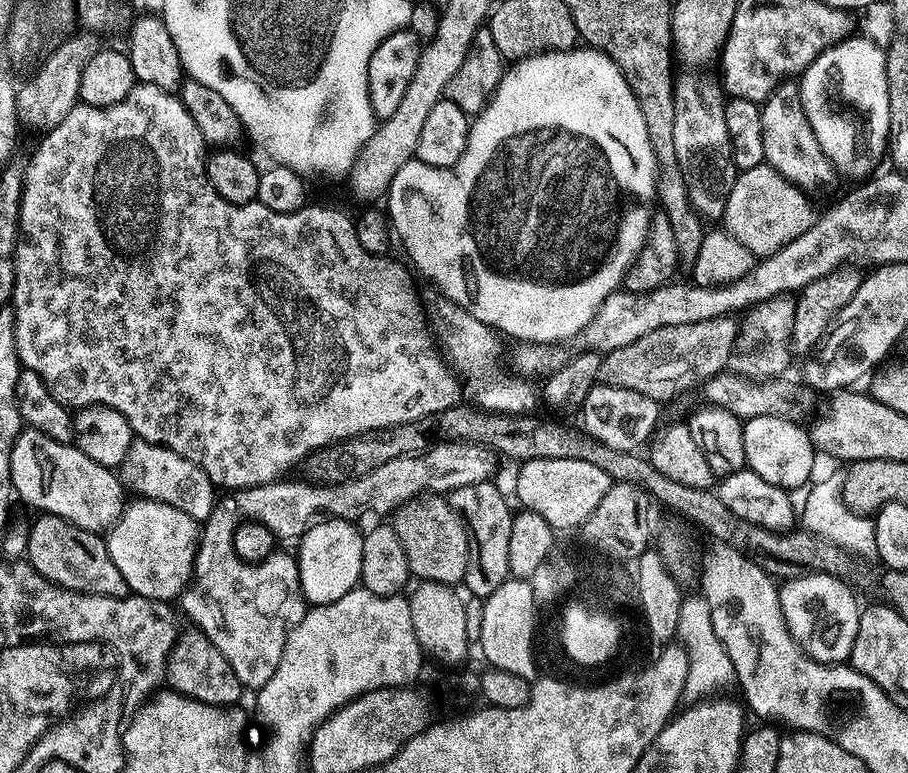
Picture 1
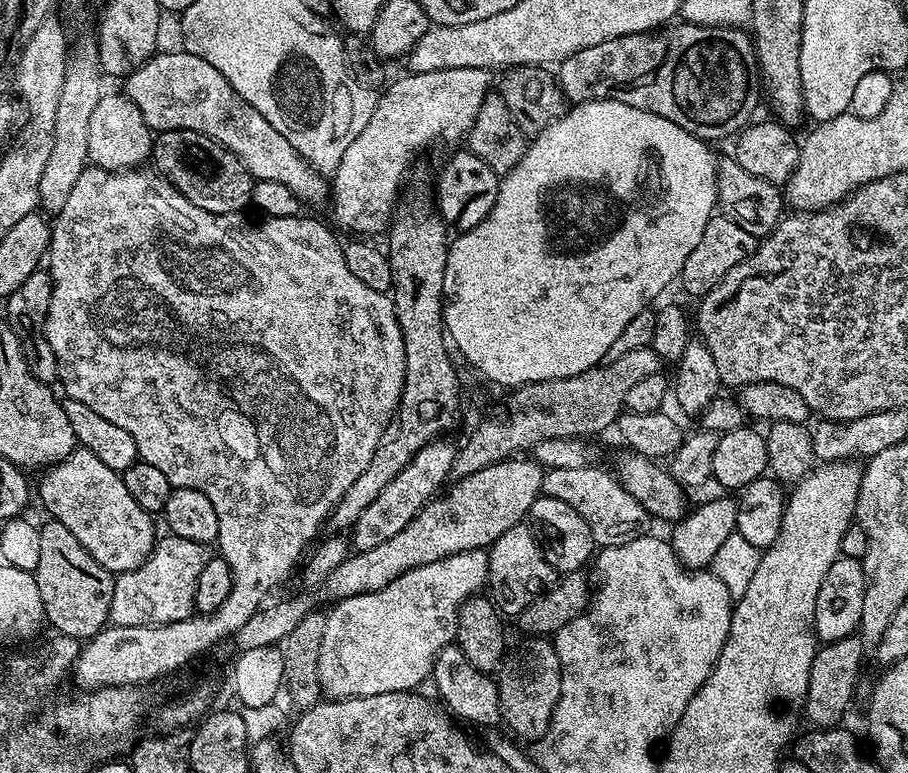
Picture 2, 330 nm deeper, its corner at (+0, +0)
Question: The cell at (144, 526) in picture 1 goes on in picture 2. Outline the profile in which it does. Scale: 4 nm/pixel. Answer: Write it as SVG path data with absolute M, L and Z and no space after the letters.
M77 446L65 460L59 460L58 463L51 465L41 476L44 477L40 480L40 500L48 511L47 515L62 522L62 526L66 526L66 530L70 530L70 534L74 534L74 538L78 538L78 542L86 546L88 553L107 572L113 574L129 572L142 566L142 562L146 562L158 539L156 528L152 525L153 513L142 510L142 506L138 506L138 502L130 498L130 490L126 490L123 475L110 470L110 466L106 466L98 459L98 454Z

